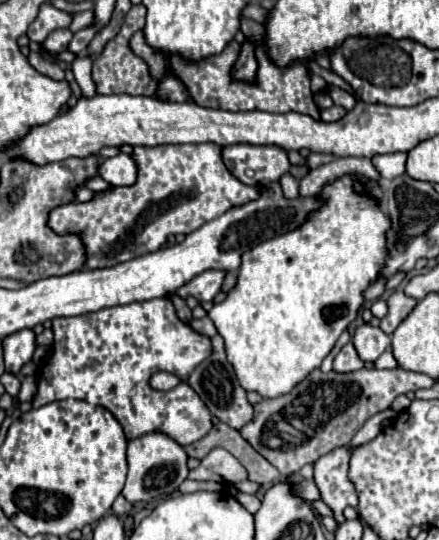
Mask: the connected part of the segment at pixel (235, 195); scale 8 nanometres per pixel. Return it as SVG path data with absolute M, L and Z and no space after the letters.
M199 143L199 145L163 145L163 147L133 147L131 153L137 165L137 181L133 185L115 187L111 185L107 191L95 193L91 201L71 201L51 209L47 219L47 227L57 235L77 235L87 251L87 269L103 269L115 267L127 259L135 259L139 255L157 251L165 245L169 235L189 235L199 229L203 223L219 217L233 205L247 203L259 197L257 187L243 185L237 181L221 159L221 147L215 143Z

